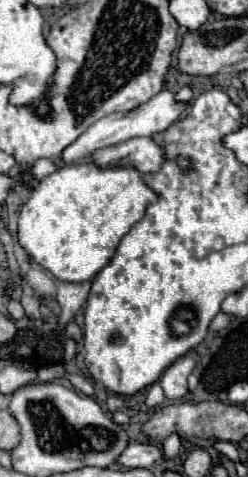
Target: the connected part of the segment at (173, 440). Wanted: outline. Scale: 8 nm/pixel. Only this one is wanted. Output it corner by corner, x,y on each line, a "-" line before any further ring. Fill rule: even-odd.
170,435
164,439
162,443
162,451
166,457
176,457
178,455
178,449
180,449
180,437
178,435

